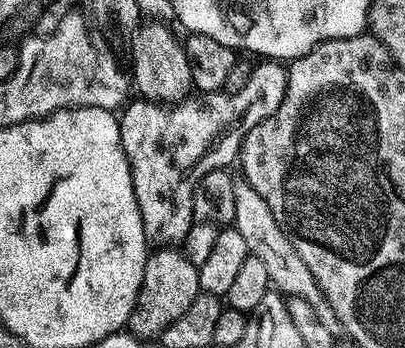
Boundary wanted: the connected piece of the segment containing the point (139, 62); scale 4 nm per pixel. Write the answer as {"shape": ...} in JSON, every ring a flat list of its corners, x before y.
{"shape":[[142,20,135,30,129,35,130,38,130,66,128,62,128,70,132,75,132,86,135,91,138,90,143,99,161,102,173,103,181,101,187,97,192,90,192,72,188,64,188,56,186,55,186,47,181,37,177,38,162,20]]}

